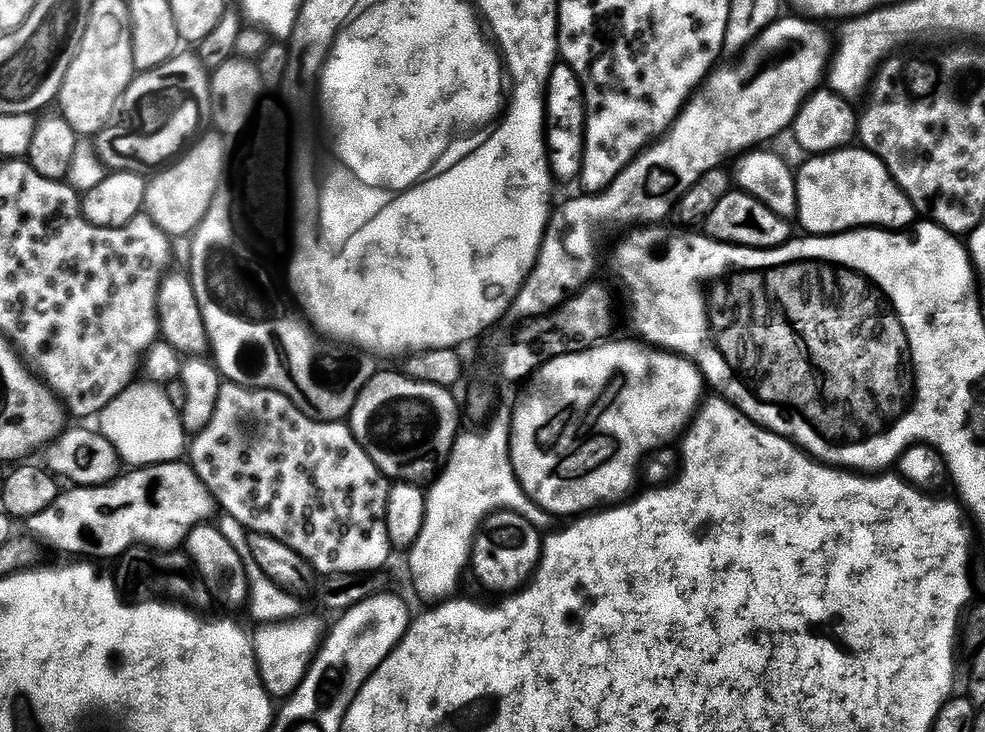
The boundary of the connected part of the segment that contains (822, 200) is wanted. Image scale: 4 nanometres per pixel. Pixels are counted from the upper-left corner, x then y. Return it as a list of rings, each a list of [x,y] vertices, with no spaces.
[[[849,146],[840,148],[837,152],[826,152],[823,154],[813,155],[811,158],[805,159],[801,168],[796,172],[796,189],[798,190],[798,206],[796,207],[796,216],[803,230],[809,236],[836,236],[840,232],[853,232],[856,228],[886,228],[889,230],[907,230],[917,223],[918,213],[915,206],[910,202],[910,198],[900,189],[894,182],[894,178],[890,174],[890,170],[880,161],[879,156],[874,152],[869,152],[863,146]]]

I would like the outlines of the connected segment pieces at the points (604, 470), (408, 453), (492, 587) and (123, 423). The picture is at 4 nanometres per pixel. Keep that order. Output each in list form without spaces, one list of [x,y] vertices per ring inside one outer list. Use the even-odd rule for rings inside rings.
[[[617,338],[609,339],[607,342],[602,344],[595,344],[593,348],[587,348],[581,352],[575,352],[574,354],[566,354],[565,356],[559,356],[554,358],[550,362],[546,362],[537,372],[533,372],[531,376],[528,377],[526,383],[523,385],[524,393],[520,396],[520,401],[514,404],[512,408],[512,465],[516,471],[516,477],[518,482],[524,488],[524,493],[531,500],[533,500],[539,508],[544,508],[548,512],[551,512],[553,517],[560,518],[560,516],[568,516],[567,518],[576,518],[581,514],[591,514],[597,510],[603,509],[605,506],[615,505],[617,502],[623,501],[625,497],[629,495],[628,491],[635,486],[636,480],[638,484],[638,477],[642,472],[642,465],[645,463],[647,457],[651,456],[657,448],[662,448],[673,443],[672,439],[679,437],[681,433],[687,429],[688,425],[692,423],[693,416],[696,415],[702,401],[706,396],[706,381],[700,374],[699,368],[692,363],[691,360],[685,358],[685,356],[677,356],[675,352],[669,352],[663,348],[657,348],[647,342],[641,342],[639,339],[631,338],[632,340],[616,340]]]
[[[400,370],[377,371],[352,408],[352,433],[393,481],[415,486],[421,483],[419,480],[431,482],[436,479],[438,469],[447,464],[456,437],[462,432],[460,412],[452,395],[453,389],[412,380]]]
[[[496,512],[488,517],[480,526],[480,531],[476,534],[476,541],[472,543],[472,558],[470,561],[471,571],[476,571],[476,576],[492,592],[504,592],[500,594],[512,594],[525,587],[532,578],[540,564],[540,550],[542,547],[541,529],[530,526],[526,518],[522,518],[513,512]]]
[[[134,382],[110,406],[101,410],[98,431],[111,442],[125,465],[148,468],[151,464],[169,464],[186,452],[186,433],[181,409],[155,382]]]

